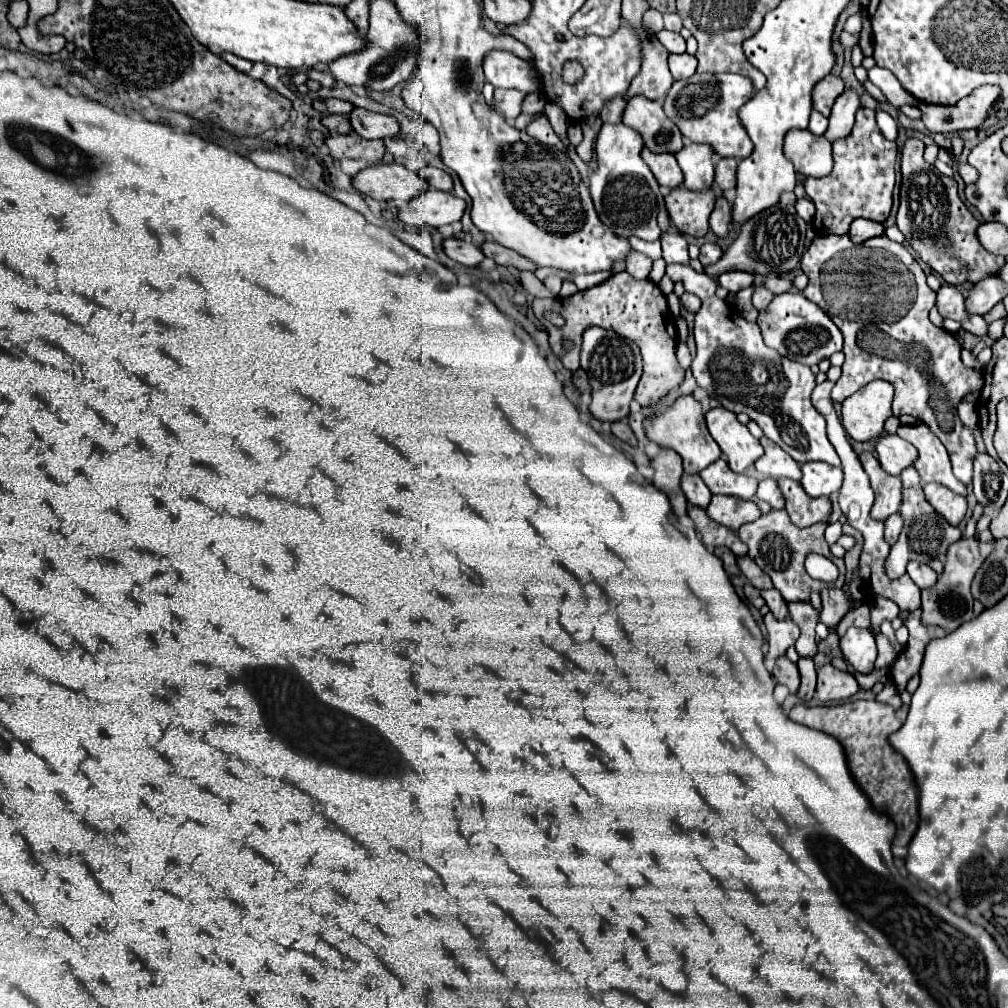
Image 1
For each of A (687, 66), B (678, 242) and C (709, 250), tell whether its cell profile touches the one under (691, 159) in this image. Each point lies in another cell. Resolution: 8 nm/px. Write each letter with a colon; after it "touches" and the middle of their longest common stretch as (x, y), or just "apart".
A: apart
B: apart
C: apart

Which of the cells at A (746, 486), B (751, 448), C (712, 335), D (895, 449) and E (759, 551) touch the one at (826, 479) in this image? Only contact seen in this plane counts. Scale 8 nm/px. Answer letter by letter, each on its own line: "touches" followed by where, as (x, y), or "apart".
A: apart
B: apart
C: touches (821, 461)
D: apart
E: apart

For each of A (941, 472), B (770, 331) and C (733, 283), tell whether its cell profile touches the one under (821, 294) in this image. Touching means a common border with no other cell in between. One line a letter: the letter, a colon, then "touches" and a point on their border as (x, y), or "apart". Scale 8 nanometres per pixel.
A: touches (945, 448)
B: touches (817, 306)
C: apart

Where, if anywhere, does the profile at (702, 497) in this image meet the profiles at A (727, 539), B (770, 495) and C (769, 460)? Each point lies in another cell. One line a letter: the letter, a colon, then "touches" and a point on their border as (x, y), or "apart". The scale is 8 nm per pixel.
A: touches (697, 506)
B: apart
C: apart

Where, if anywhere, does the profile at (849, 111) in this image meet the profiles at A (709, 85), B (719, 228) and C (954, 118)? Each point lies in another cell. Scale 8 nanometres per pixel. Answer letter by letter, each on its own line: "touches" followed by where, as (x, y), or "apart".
A: apart
B: apart
C: apart

